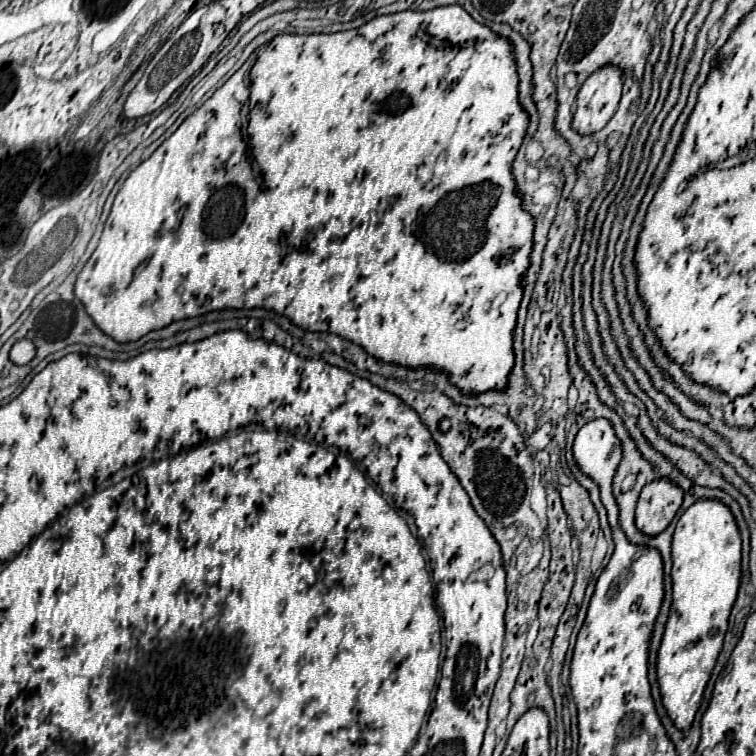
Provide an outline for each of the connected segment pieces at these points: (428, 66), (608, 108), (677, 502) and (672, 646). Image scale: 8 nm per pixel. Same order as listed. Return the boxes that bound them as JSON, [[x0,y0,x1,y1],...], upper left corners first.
[[75,4,535,396],[573,64,623,134],[635,478,683,534],[657,500,741,730]]

